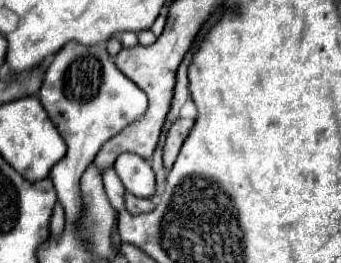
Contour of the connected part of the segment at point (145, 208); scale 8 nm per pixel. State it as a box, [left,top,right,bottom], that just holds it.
[126,194,154,216]

